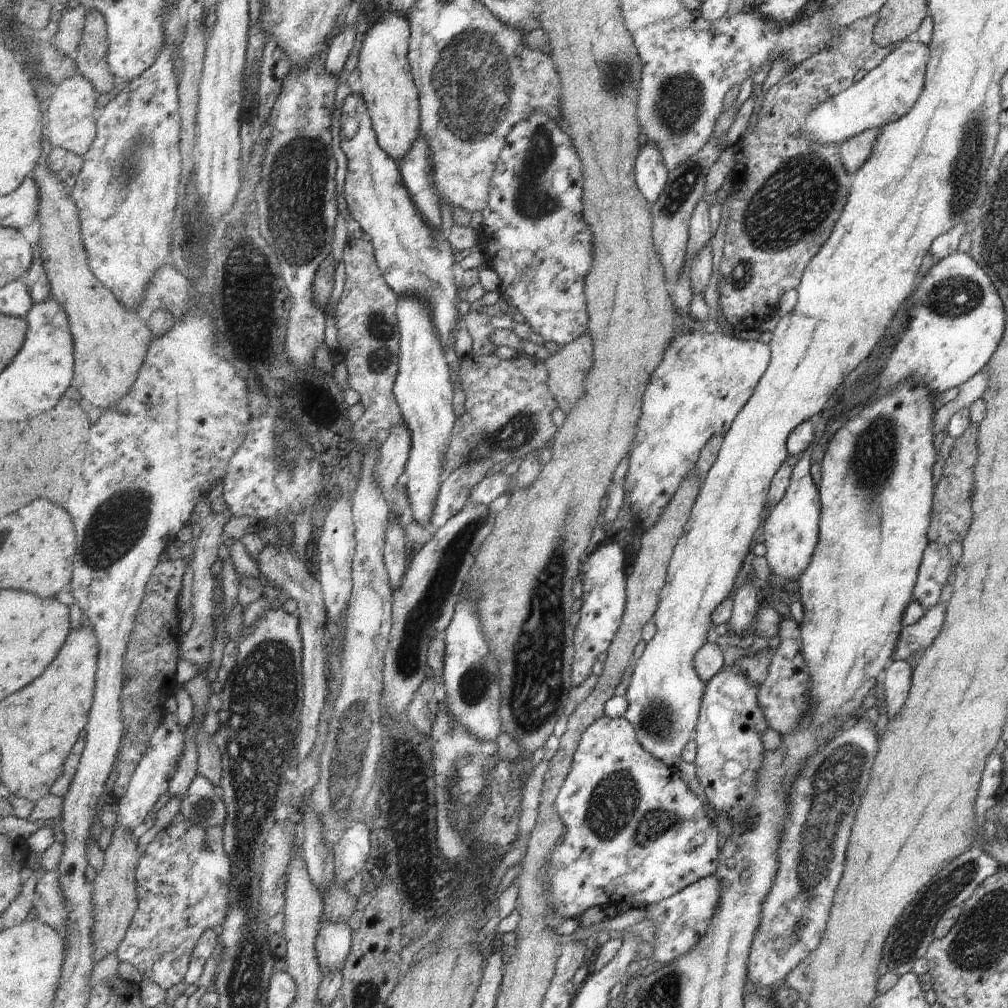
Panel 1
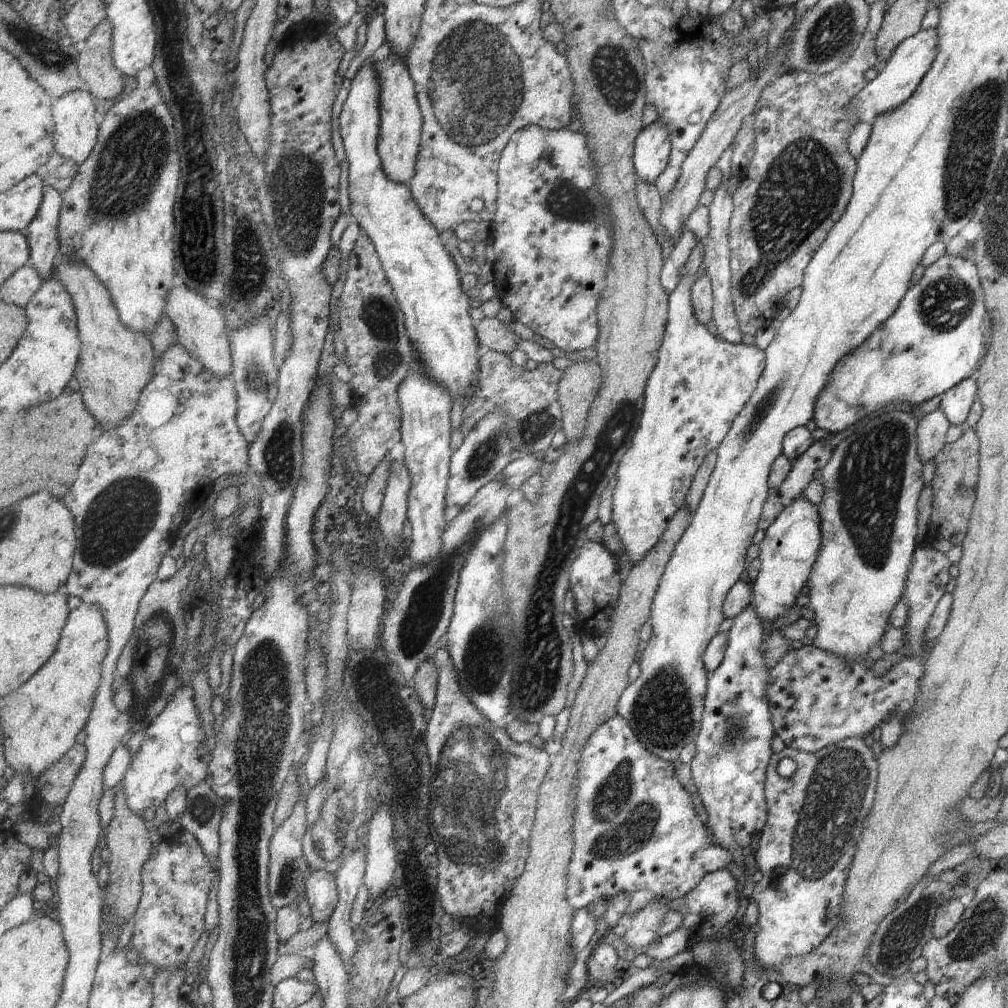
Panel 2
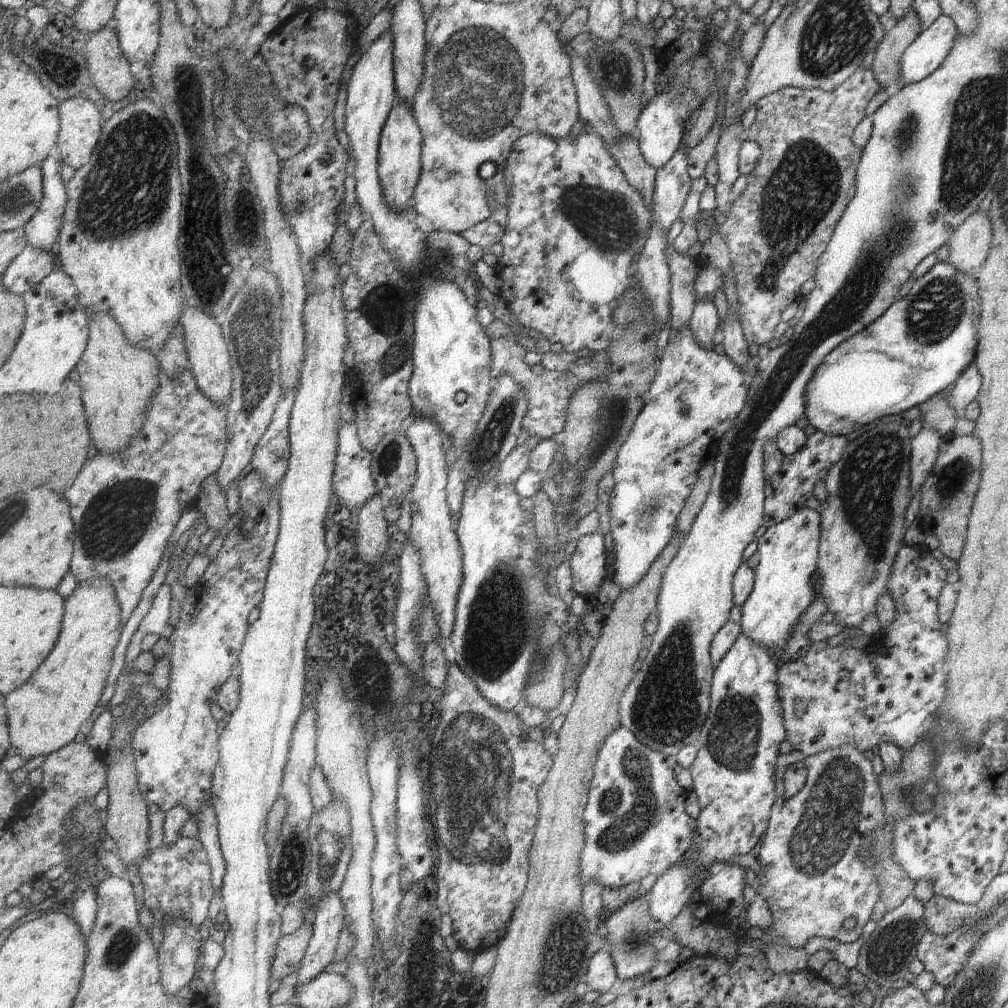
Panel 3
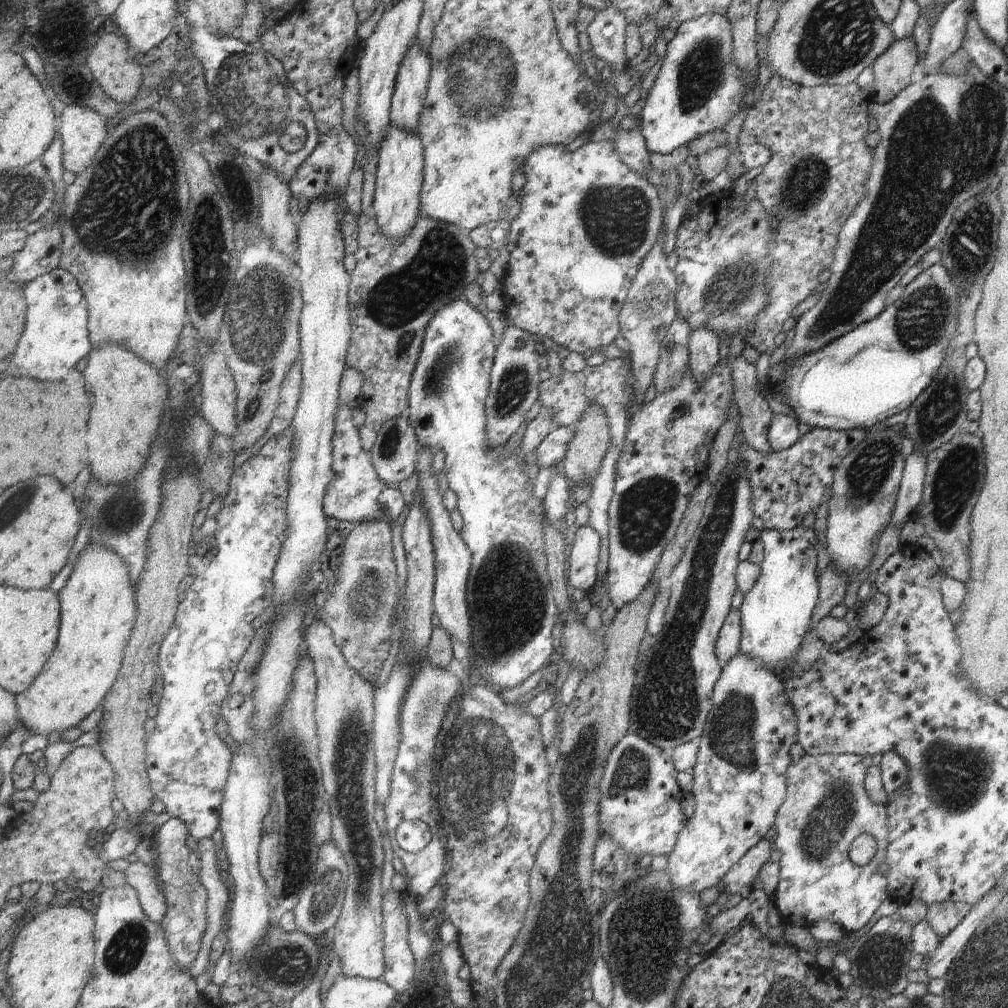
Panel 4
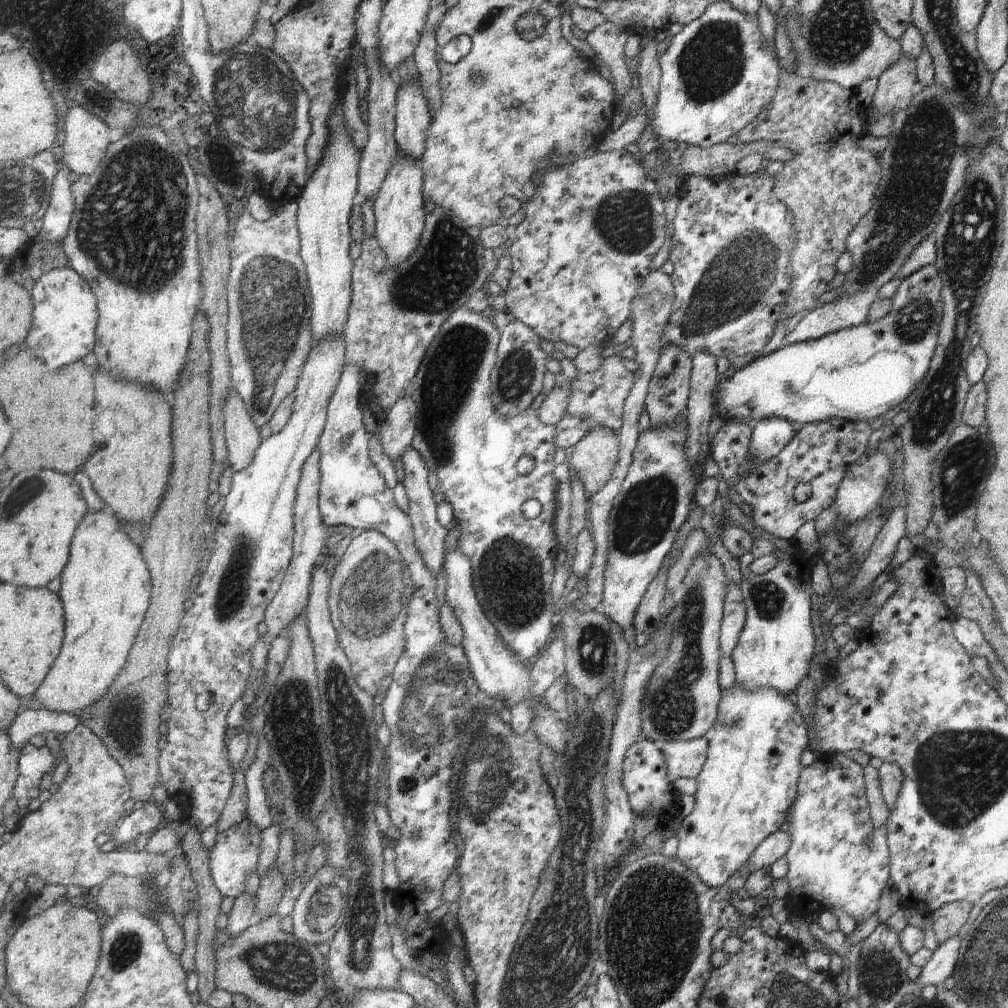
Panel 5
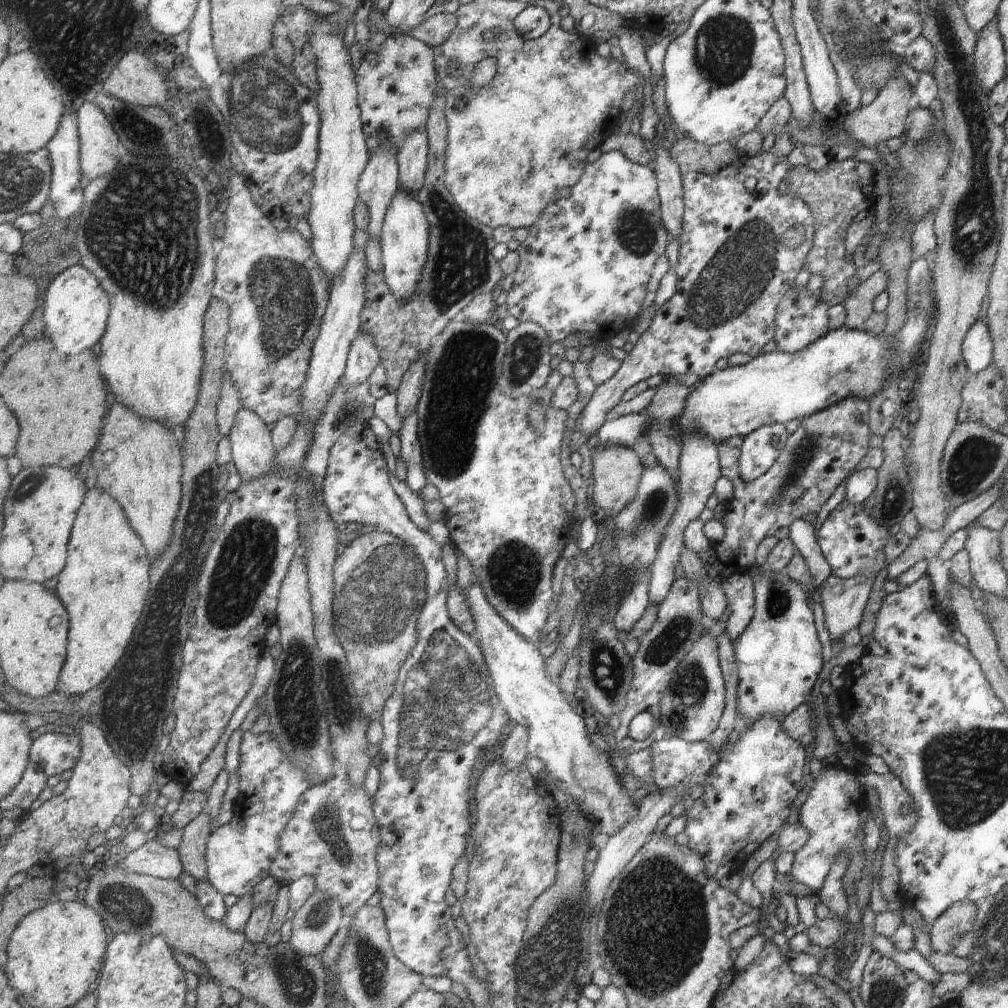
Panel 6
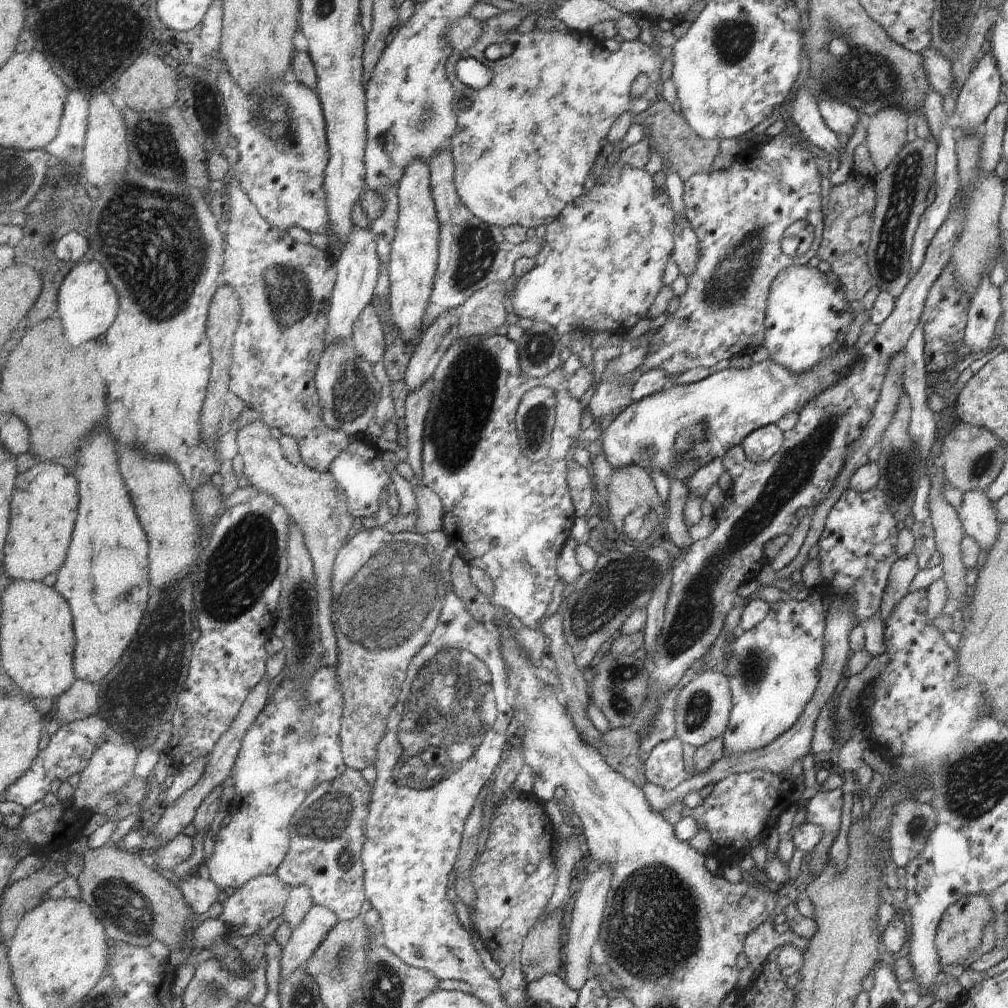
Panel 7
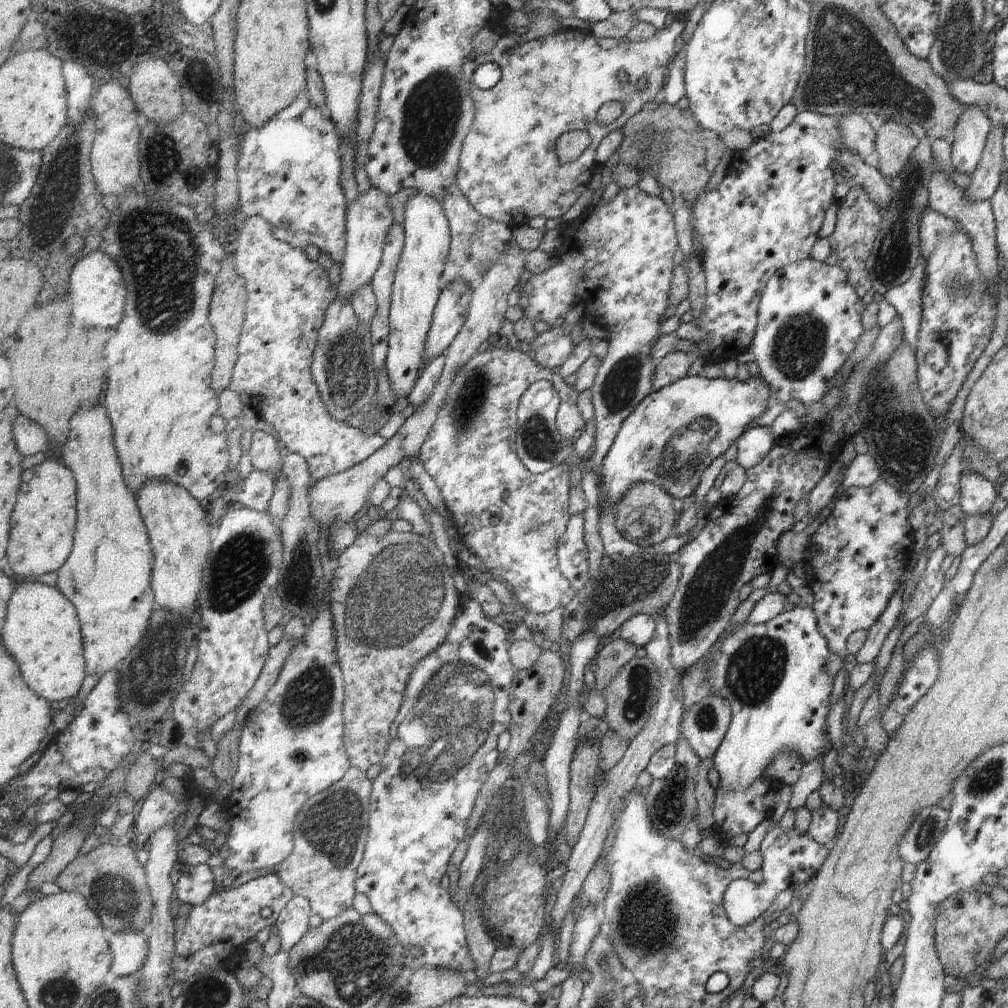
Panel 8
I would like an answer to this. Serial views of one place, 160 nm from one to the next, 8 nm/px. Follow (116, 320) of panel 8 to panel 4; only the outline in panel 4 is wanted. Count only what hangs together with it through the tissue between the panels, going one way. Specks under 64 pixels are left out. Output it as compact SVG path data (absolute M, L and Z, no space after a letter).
M59 266L24 287L28 316L21 346L7 374L33 376L43 382L61 382L93 350L88 327L88 300L77 278Z

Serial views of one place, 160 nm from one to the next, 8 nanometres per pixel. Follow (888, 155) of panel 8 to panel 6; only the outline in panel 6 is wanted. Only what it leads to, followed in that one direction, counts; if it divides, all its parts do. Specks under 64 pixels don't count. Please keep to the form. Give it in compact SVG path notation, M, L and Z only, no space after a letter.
M900 74L891 76L869 106L858 107L854 112L844 116L841 128L849 135L853 134L852 138L862 143L863 147L873 149L877 142L887 141L903 134L903 122L907 112L910 112L913 100L911 86L905 78Z

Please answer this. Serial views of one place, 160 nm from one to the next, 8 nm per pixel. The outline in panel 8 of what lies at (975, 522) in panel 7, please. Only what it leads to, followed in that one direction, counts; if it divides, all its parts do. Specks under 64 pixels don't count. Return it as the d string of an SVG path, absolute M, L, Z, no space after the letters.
M971 469L960 471L959 508L968 515L982 515L999 506L995 486Z

